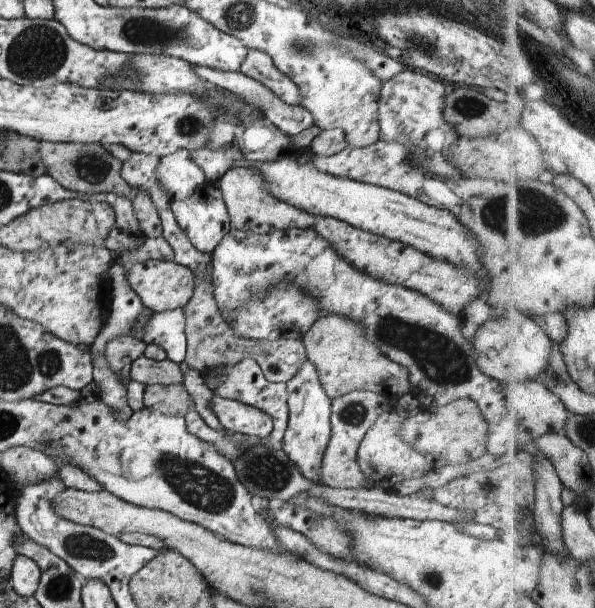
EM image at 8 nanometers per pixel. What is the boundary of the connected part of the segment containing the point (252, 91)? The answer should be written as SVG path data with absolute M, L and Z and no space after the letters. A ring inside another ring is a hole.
M192 66L192 70L205 81L210 84L216 85L217 89L221 91L231 92L233 95L241 98L248 104L257 106L263 117L267 122L278 127L283 133L288 136L296 136L298 133L309 129L314 125L314 119L303 106L291 105L285 103L280 97L277 97L270 89L267 89L261 82L255 81L247 77L243 72L223 72L221 70L211 69L207 66Z

